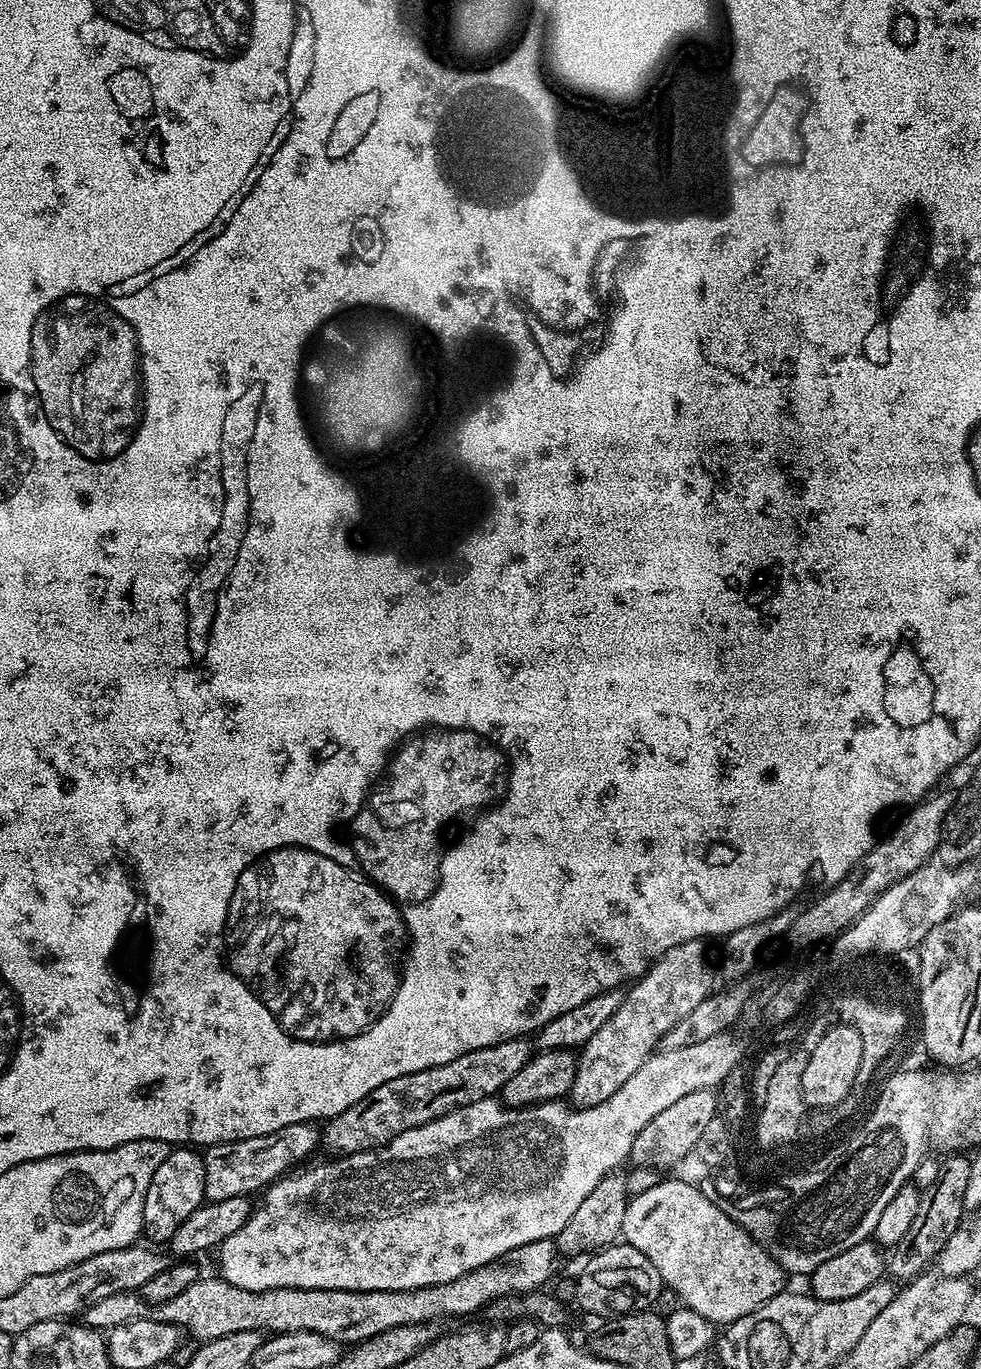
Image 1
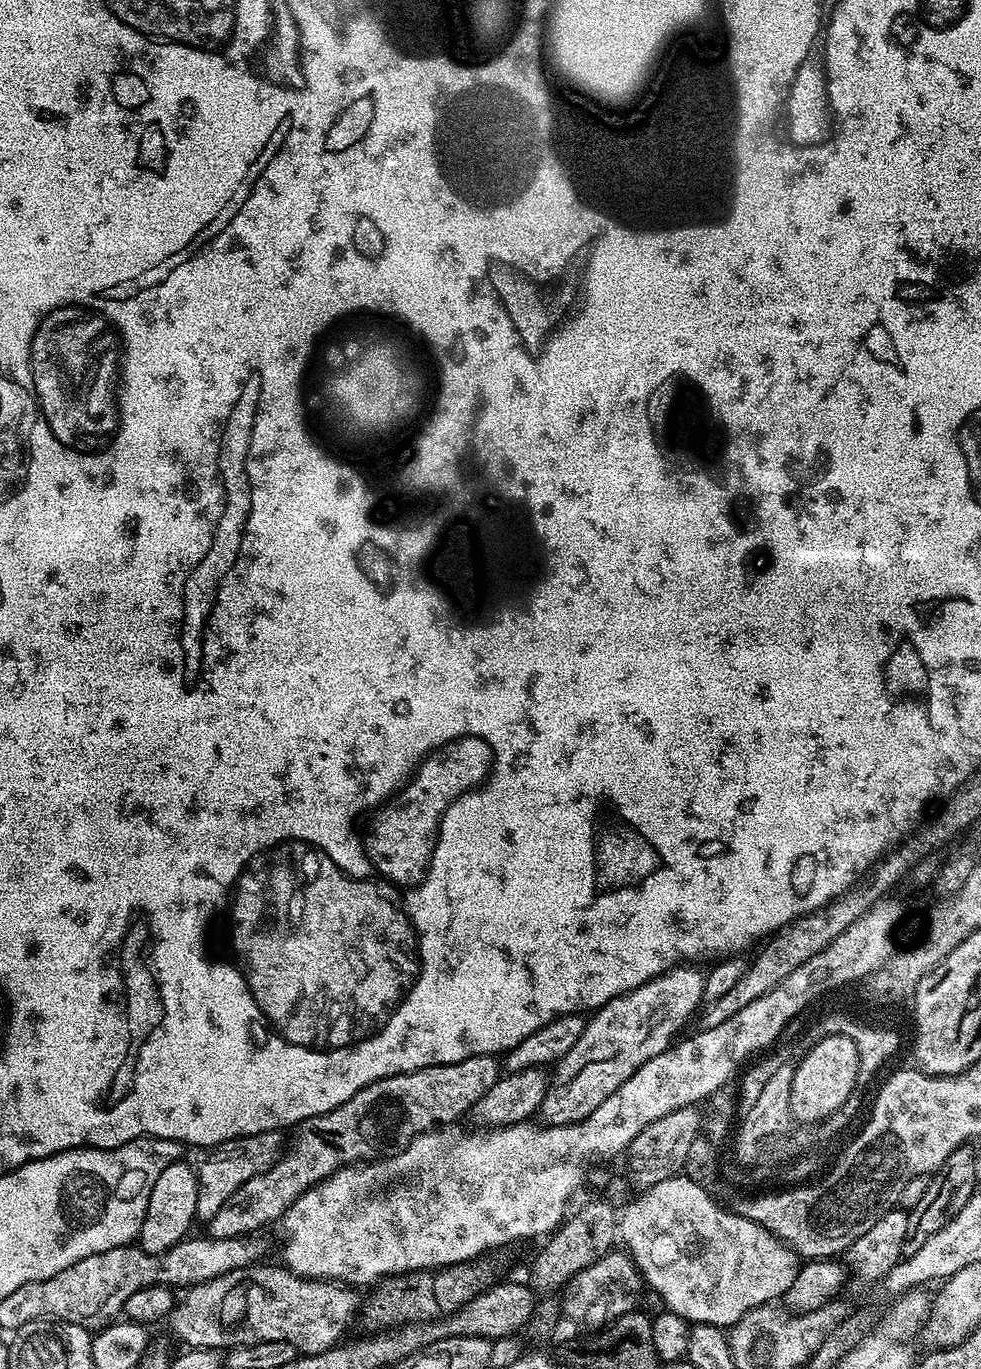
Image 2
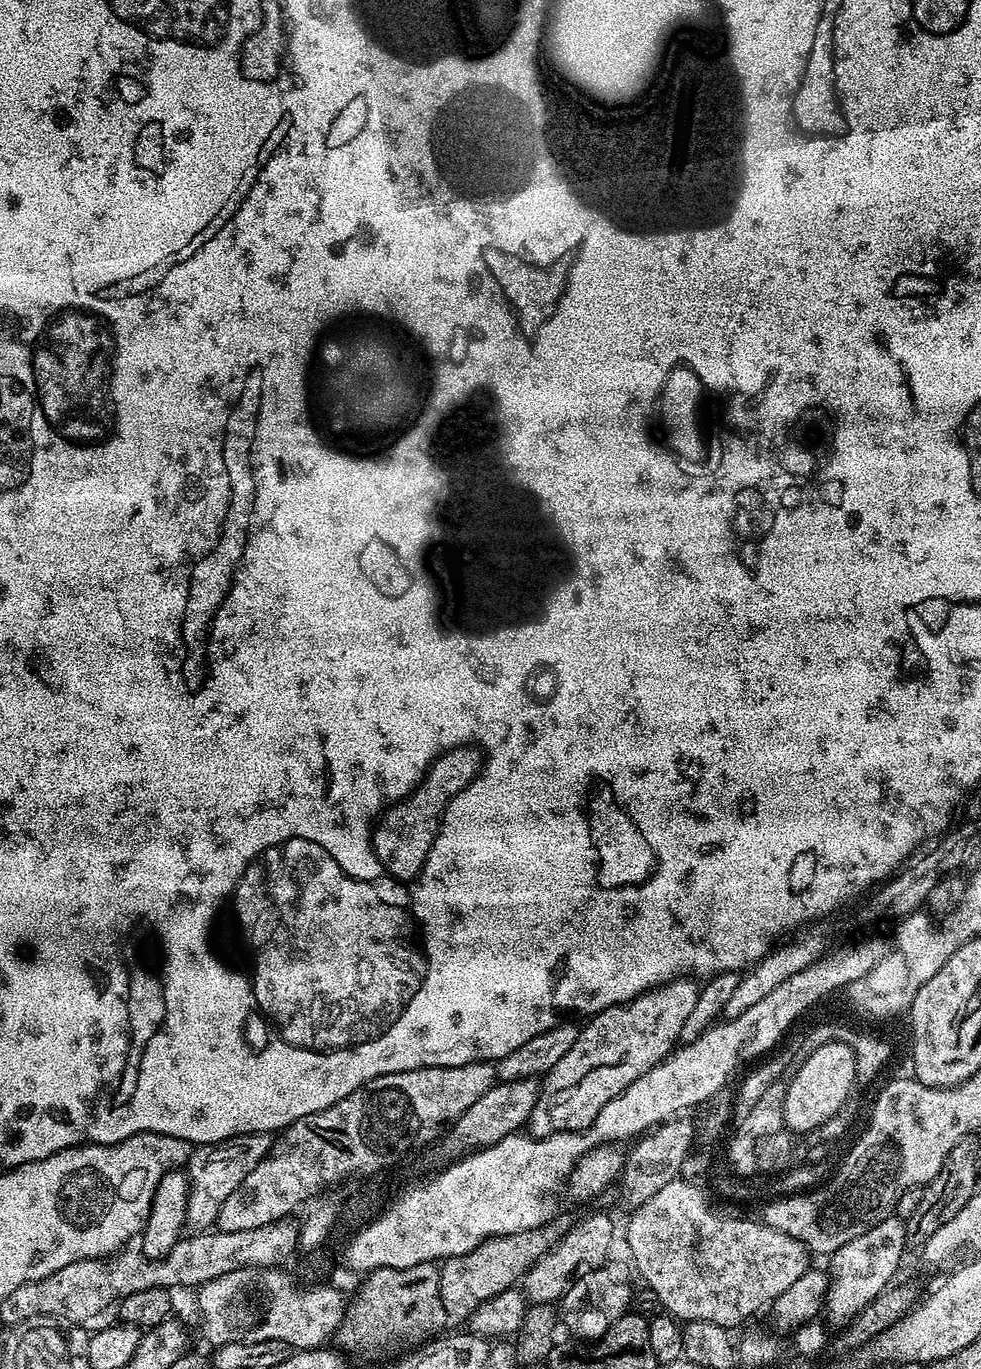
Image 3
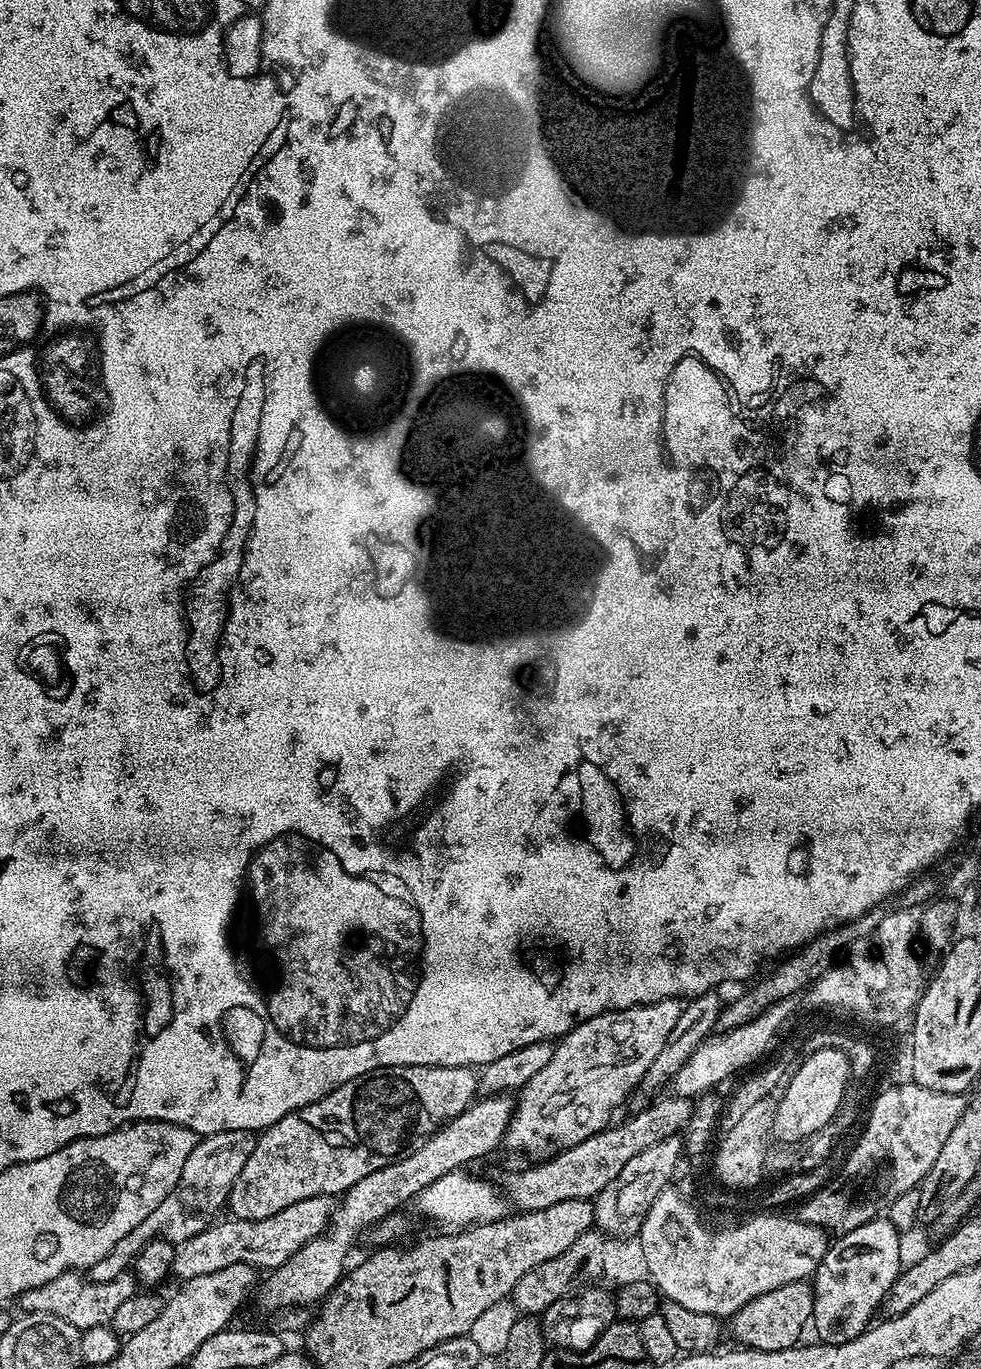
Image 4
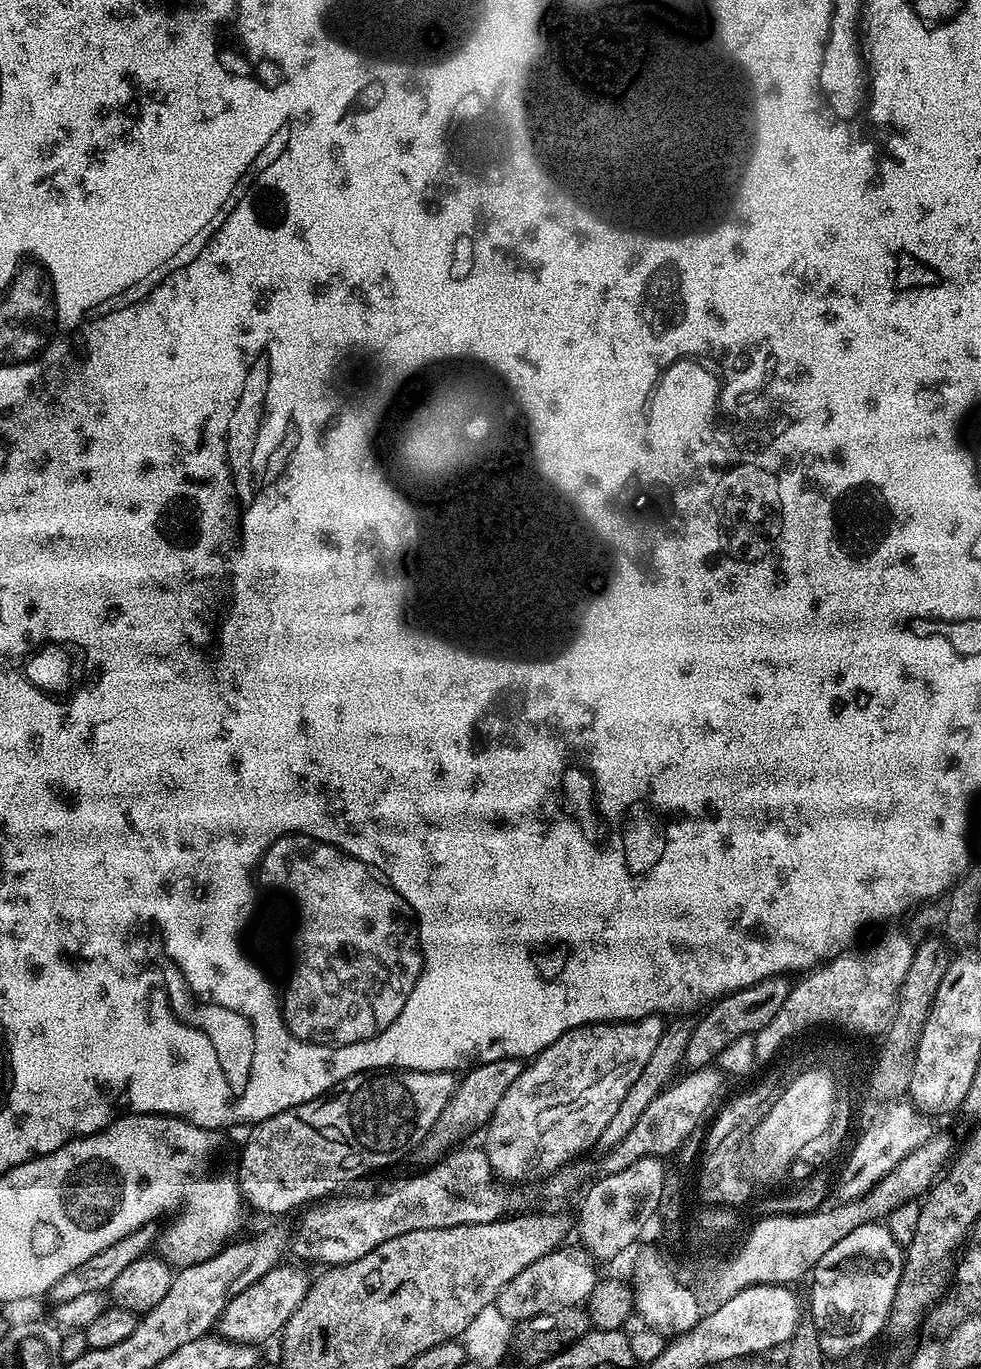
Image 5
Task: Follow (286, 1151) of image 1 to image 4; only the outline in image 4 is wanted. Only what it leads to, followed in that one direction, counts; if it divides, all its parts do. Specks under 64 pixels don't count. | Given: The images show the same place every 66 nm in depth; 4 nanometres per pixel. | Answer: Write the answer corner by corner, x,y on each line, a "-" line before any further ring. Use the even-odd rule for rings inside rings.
226,1130
203,1137
194,1150
190,1150
190,1158
186,1158
186,1166
182,1166
175,1190
166,1194
166,1198
162,1198
162,1202
158,1202
158,1206
154,1206
154,1210
150,1210
150,1214
146,1214
146,1218
142,1218
142,1222
126,1234
126,1238
118,1238
114,1250
110,1250
106,1258
98,1258
98,1262
87,1269
87,1279
91,1282
110,1282
118,1278
118,1274
133,1267
137,1254
146,1242
161,1239
179,1246
194,1238
194,1234
206,1230
221,1215
220,1207
223,1209
227,1205
230,1190
254,1151
256,1138
257,1133
246,1130

